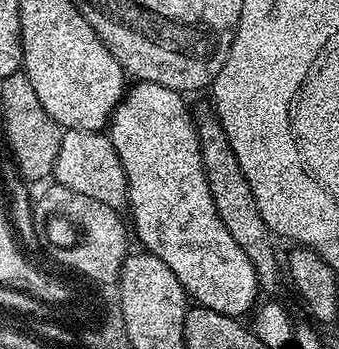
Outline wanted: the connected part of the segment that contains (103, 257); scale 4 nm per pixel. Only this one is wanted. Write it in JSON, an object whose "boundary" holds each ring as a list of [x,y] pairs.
{"boundary":[[[56,183],[46,184],[43,191],[45,192],[45,209],[41,209],[41,213],[49,219],[66,217],[81,236],[77,245],[69,245],[62,251],[60,260],[66,266],[81,272],[82,278],[90,277],[93,281],[105,281],[104,283],[116,282],[121,276],[121,264],[125,262],[131,249],[129,246],[131,233],[127,225],[125,230],[125,225],[121,222],[122,214],[95,199],[87,199],[87,195],[77,195],[75,191]]]}

